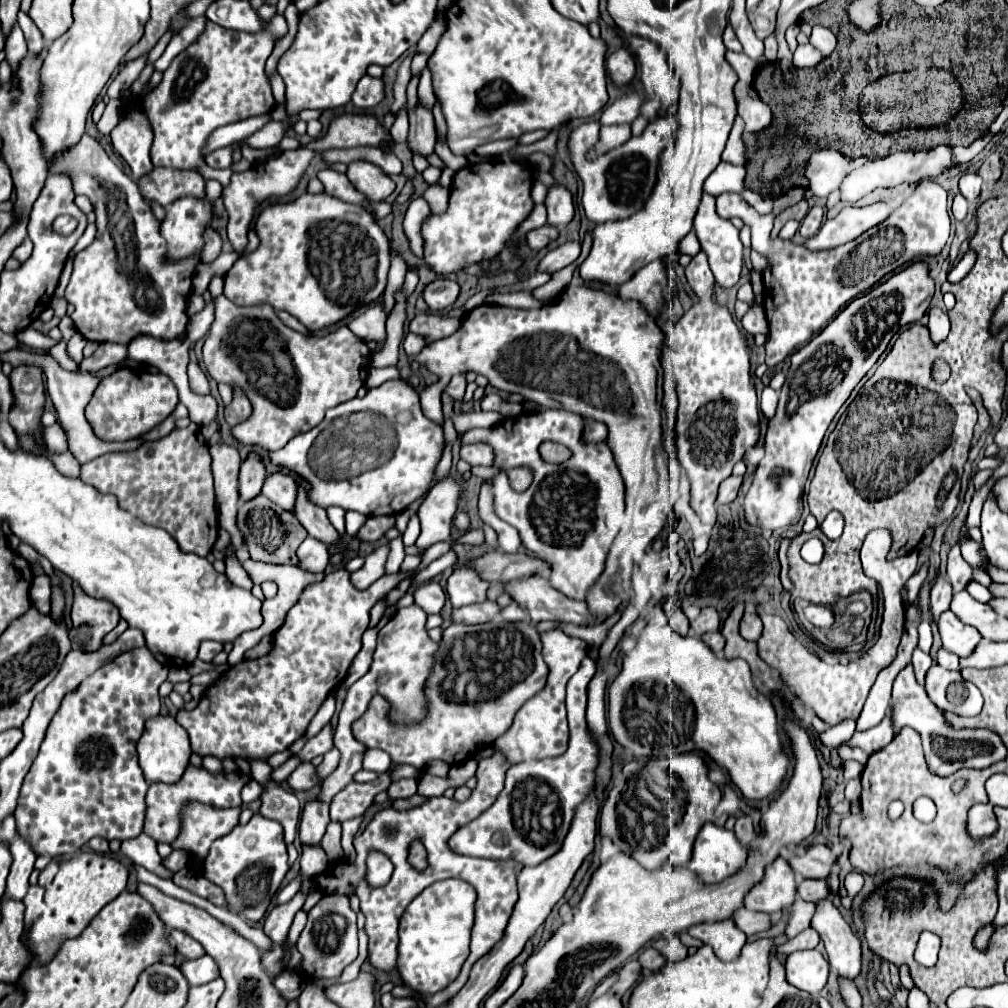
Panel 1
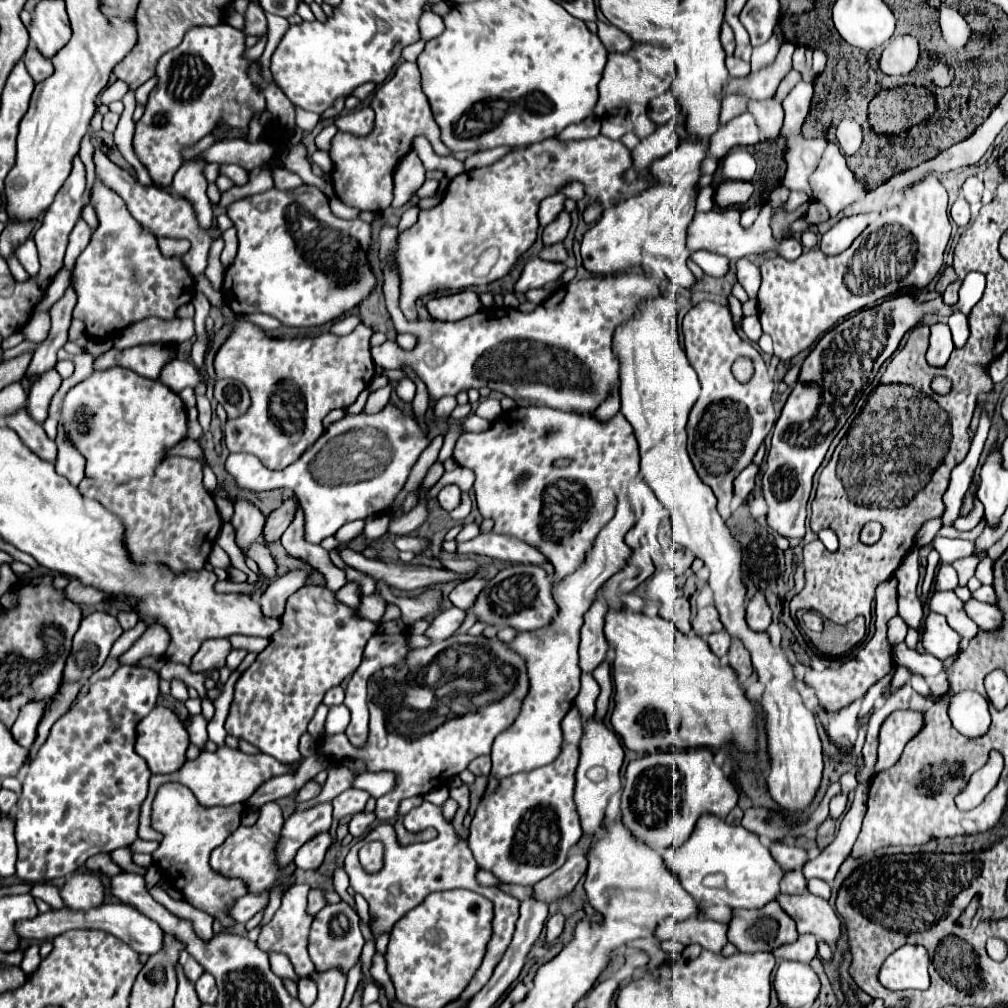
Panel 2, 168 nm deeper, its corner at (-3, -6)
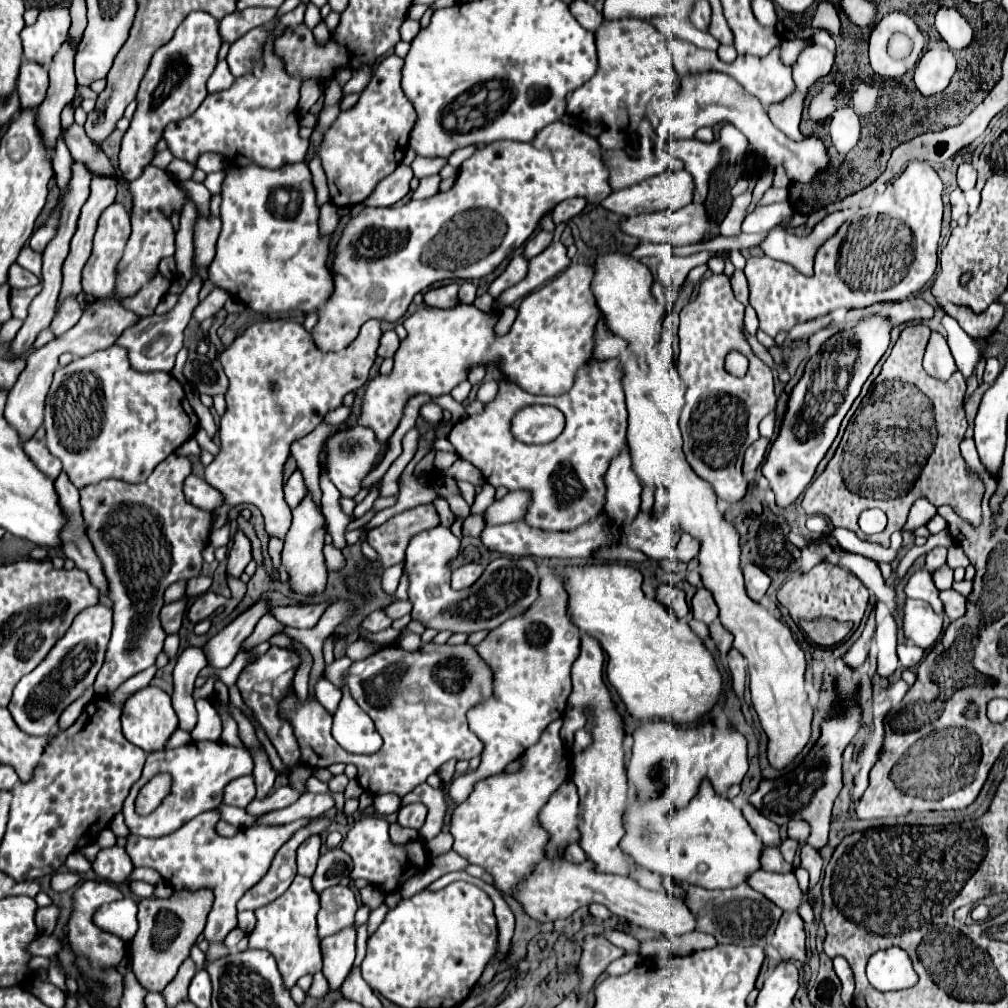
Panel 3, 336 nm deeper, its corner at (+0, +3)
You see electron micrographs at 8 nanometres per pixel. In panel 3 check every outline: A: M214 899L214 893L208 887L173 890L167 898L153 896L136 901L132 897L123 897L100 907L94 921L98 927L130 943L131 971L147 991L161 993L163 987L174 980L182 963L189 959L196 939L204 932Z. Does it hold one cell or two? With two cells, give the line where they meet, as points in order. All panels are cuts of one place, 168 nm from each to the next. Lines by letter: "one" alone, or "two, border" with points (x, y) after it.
A: two, border (138, 901), (136, 914), (137, 928), (130, 942)

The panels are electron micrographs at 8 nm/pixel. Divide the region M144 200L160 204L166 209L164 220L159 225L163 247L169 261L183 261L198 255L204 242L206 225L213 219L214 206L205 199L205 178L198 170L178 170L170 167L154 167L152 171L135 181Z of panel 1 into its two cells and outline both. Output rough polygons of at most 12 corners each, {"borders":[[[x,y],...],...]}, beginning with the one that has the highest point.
{"borders":[[[154,167],[135,183],[164,209],[183,197],[206,197],[195,169]],[[183,197],[159,225],[169,261],[198,255],[213,203]]]}

